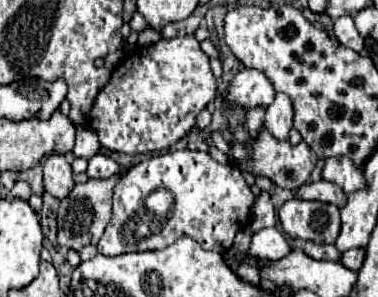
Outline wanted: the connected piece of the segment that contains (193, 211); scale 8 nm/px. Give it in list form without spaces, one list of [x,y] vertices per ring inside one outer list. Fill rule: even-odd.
[[[190,149],[156,155],[130,167],[126,173],[122,173],[120,181],[114,185],[112,221],[98,243],[98,253],[106,257],[116,257],[130,251],[164,249],[166,245],[172,245],[174,239],[182,235],[192,237],[204,249],[226,253],[226,249],[232,247],[236,233],[250,225],[254,203],[256,203],[256,195],[252,193],[250,185],[244,181],[240,169],[234,165],[222,165],[214,161],[208,153],[190,151]]]

